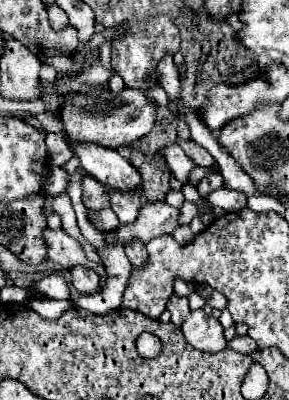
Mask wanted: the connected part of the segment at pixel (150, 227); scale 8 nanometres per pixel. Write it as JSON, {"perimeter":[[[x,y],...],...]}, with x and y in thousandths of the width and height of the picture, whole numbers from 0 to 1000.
{"perimeter":[[[502,508],[502,518],[481,528],[474,553],[453,563],[412,563],[398,588],[426,613],[467,593],[495,608],[516,608],[536,593],[599,583],[612,573],[612,543],[619,523],[578,508]]]}

